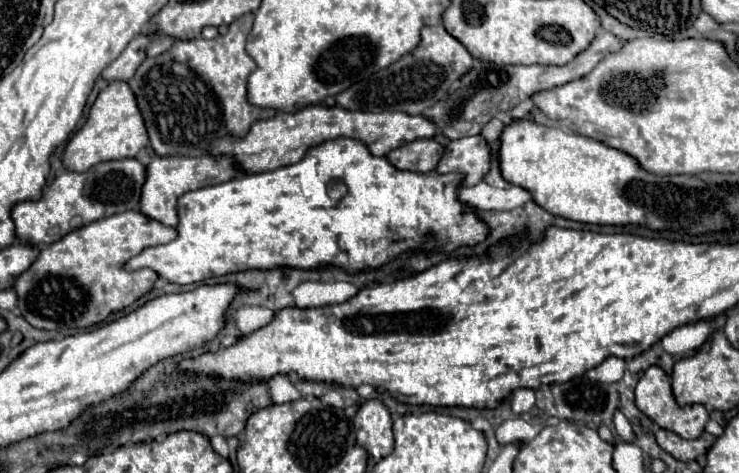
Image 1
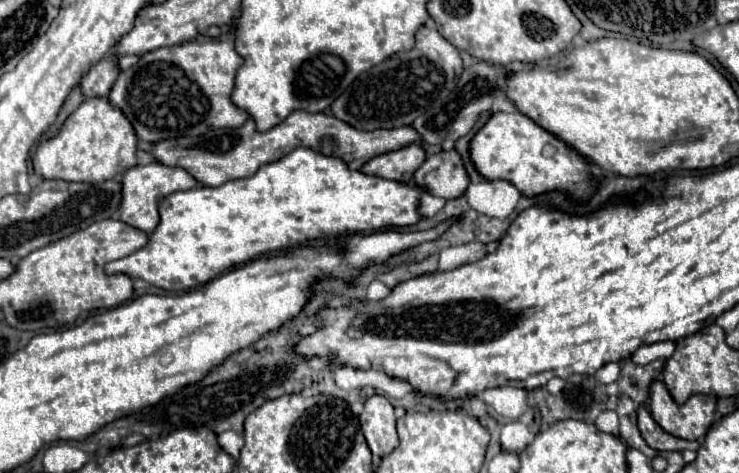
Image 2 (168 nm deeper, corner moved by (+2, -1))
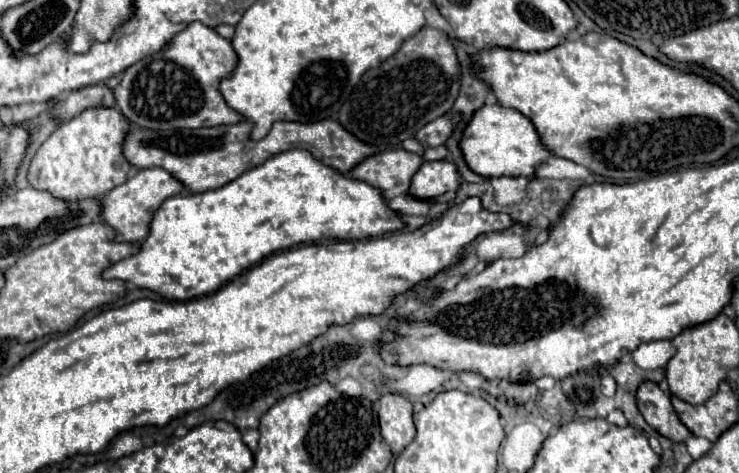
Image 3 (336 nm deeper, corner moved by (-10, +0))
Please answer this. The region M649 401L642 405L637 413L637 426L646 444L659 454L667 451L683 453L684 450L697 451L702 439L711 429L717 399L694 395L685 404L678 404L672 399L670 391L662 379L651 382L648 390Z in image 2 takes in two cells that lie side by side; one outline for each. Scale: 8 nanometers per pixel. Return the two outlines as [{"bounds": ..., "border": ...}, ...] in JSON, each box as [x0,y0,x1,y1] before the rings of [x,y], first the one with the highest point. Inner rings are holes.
[{"bounds":[646,379,717,441],"border":[[[657,379],[651,382],[648,390],[649,401],[646,407],[652,419],[658,423],[660,428],[674,437],[683,438],[690,441],[702,441],[702,439],[711,429],[713,416],[715,416],[715,409],[717,399],[703,396],[694,395],[685,404],[678,404],[672,399],[670,391],[664,385],[662,379]]]},{"bounds":[637,405,700,454],"border":[[[642,405],[637,413],[637,426],[646,444],[659,454],[667,451],[683,453],[684,450],[697,451],[700,441],[684,440],[668,434],[660,428],[658,423],[652,419],[646,405]]]}]

